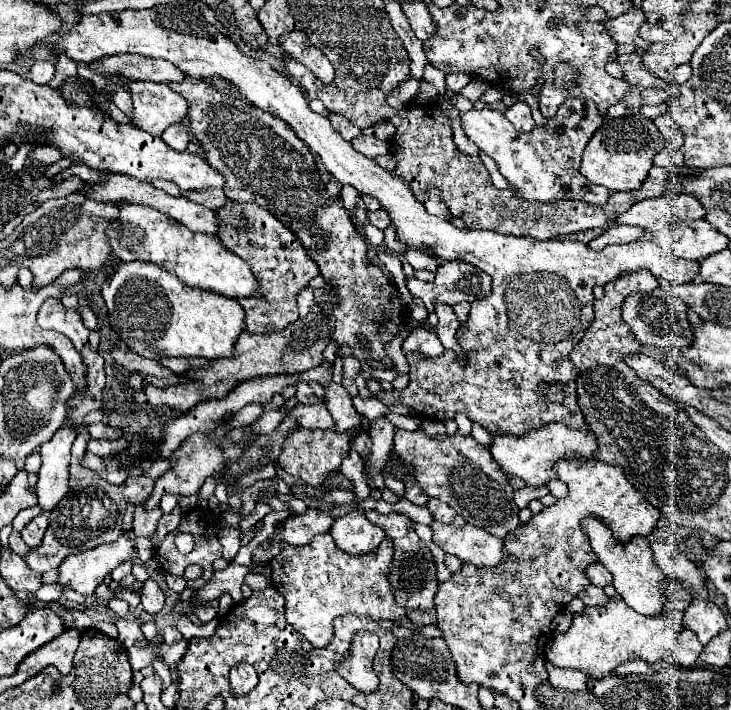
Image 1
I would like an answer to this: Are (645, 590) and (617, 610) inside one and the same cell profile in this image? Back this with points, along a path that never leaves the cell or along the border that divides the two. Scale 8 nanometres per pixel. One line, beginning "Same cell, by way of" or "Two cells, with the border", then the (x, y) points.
Two cells, with the border (621, 598), (638, 614), (643, 614), (647, 617), (662, 615), (664, 614), (666, 603), (665, 589), (669, 579)

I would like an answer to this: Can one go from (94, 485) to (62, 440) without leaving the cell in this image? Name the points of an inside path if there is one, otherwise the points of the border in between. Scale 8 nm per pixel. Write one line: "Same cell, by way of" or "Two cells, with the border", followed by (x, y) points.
Two cells, with the border (52, 511), (64, 499), (69, 490), (71, 449), (77, 438), (77, 427)

